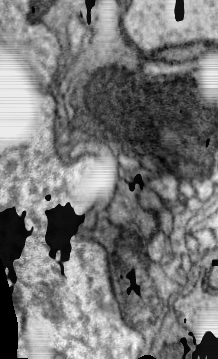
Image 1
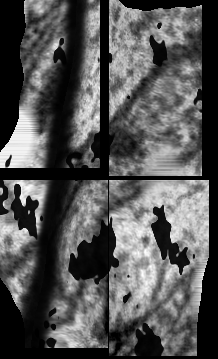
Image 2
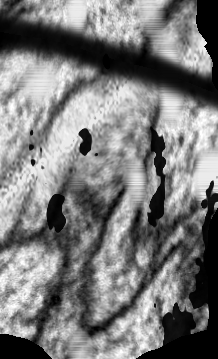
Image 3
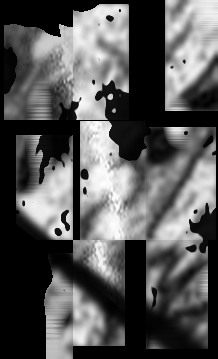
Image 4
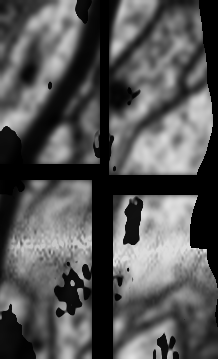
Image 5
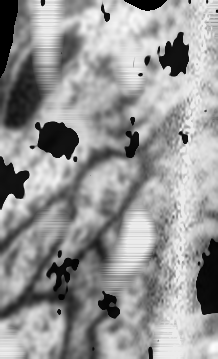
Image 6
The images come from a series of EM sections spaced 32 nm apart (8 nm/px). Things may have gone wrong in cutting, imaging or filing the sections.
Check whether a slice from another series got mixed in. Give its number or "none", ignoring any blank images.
1

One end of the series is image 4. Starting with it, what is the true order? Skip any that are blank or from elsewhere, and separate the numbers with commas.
4, 6, 3, 2, 5

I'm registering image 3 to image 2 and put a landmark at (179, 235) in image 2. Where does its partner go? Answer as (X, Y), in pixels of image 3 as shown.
(211, 130)

